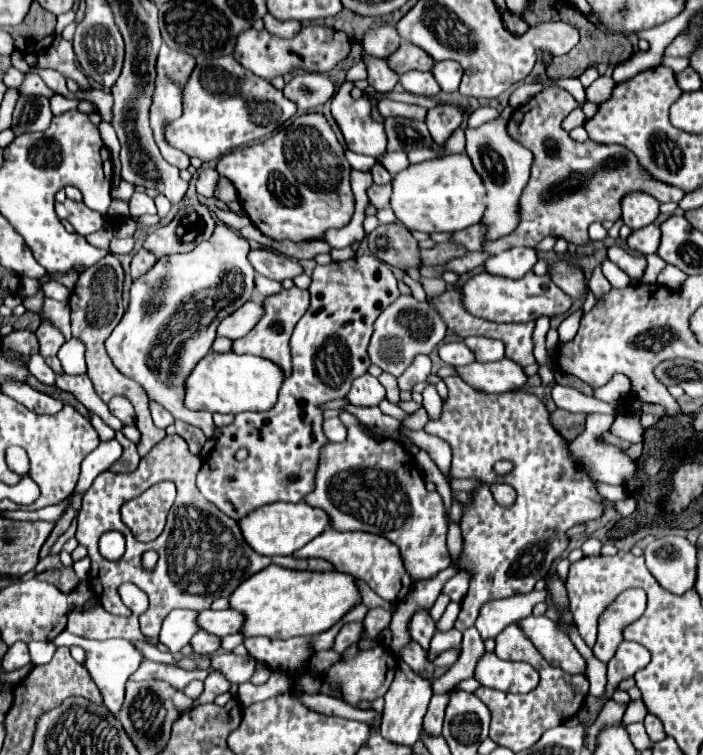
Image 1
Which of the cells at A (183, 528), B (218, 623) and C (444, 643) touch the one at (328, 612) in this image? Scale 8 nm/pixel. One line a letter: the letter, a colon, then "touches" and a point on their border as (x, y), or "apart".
A: touches (249, 577)
B: touches (240, 613)
C: apart

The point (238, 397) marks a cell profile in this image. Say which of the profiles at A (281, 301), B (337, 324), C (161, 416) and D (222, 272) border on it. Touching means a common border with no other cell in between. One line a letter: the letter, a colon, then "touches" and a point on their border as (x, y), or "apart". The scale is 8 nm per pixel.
A: touches (264, 357)
B: touches (271, 407)
C: apart
D: touches (184, 388)

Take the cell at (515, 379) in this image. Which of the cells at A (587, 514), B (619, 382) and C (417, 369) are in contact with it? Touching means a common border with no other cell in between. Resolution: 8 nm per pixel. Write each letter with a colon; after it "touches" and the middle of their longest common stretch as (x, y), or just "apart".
A: touches (483, 391)
B: apart
C: apart

